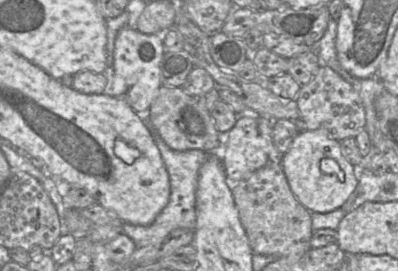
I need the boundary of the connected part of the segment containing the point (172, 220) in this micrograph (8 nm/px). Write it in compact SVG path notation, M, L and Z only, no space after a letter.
M148 113L142 118L151 132L153 139L161 153L164 165L169 174L170 197L166 207L148 226L123 224L123 234L128 236L137 247L160 244L172 231L183 229L194 231L196 225L196 190L198 186L198 171L201 165L207 160L208 153L202 150L175 151L168 147L160 135L156 132L150 122Z

